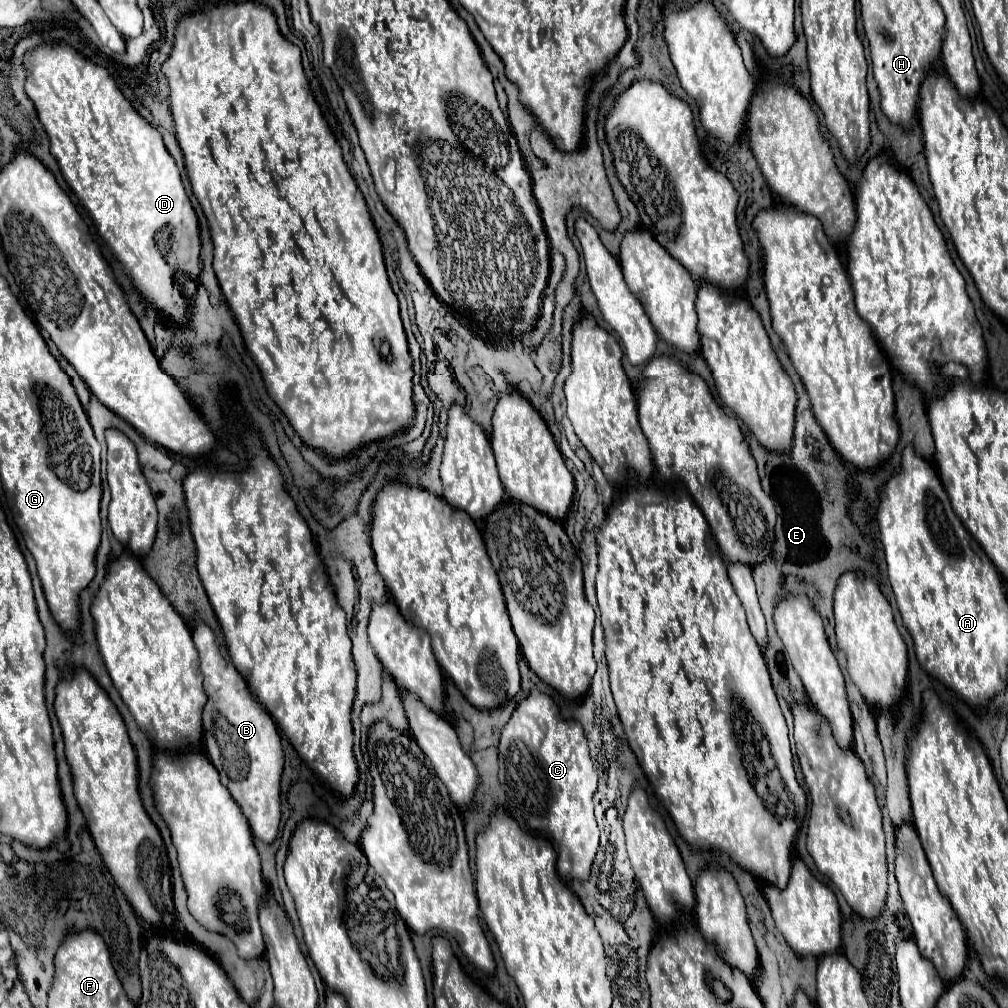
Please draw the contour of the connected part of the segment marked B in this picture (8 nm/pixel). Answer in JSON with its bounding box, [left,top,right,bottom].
[192,621,284,843]

